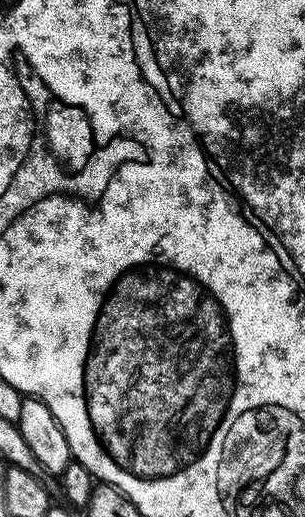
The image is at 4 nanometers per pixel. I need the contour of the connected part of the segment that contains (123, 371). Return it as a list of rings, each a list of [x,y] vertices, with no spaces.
[[[145,257],[145,261],[133,261],[133,265],[125,265],[125,269],[117,269],[117,277],[101,289],[101,301],[97,301],[97,313],[93,313],[93,321],[89,321],[89,337],[85,337],[85,357],[81,357],[81,405],[73,405],[73,409],[85,409],[85,421],[89,421],[89,433],[93,433],[93,441],[97,441],[97,449],[121,469],[121,473],[129,473],[129,477],[137,477],[137,481],[173,481],[173,477],[181,477],[181,473],[189,473],[193,465],[201,465],[205,461],[205,453],[213,449],[213,437],[221,441],[221,445],[241,445],[237,437],[233,437],[233,401],[237,401],[237,389],[241,389],[241,353],[237,353],[237,333],[233,333],[233,313],[229,313],[229,305],[217,297],[217,289],[209,285],[209,281],[201,281],[193,269],[181,269],[177,261],[161,261],[161,257]]]

